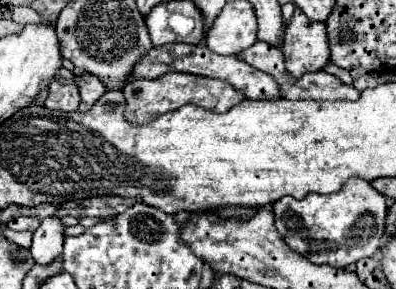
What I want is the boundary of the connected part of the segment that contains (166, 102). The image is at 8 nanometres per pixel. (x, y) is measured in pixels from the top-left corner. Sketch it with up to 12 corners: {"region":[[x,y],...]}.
{"region":[[169,73],[127,83],[125,119],[199,105],[225,113],[245,97],[225,81]]}

